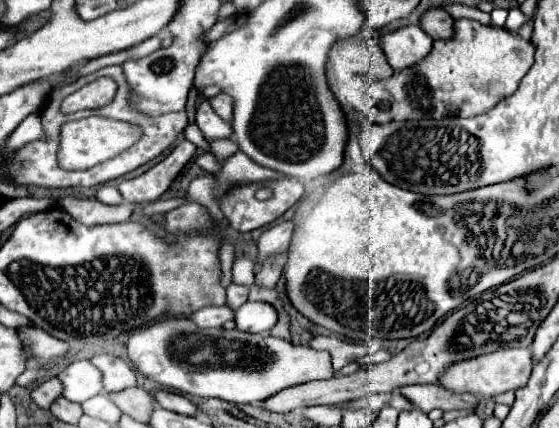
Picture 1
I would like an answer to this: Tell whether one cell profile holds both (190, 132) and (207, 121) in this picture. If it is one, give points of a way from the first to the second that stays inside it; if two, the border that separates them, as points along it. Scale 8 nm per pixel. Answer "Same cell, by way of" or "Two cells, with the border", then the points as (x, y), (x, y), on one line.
Two cells, with the border (195, 123), (196, 127), (199, 127), (199, 130), (203, 133), (203, 136), (205, 136), (205, 138), (208, 140), (208, 143), (210, 143)

